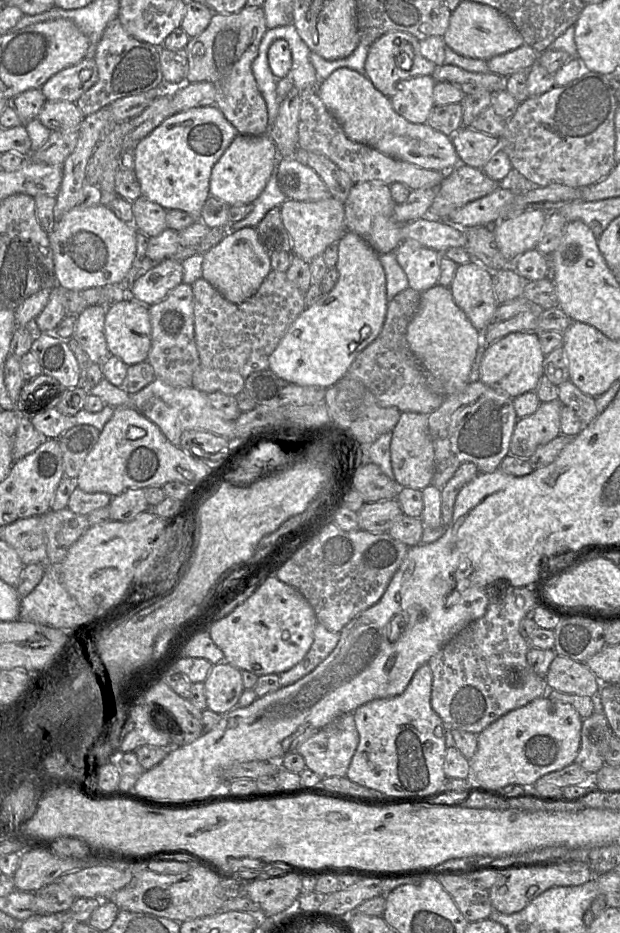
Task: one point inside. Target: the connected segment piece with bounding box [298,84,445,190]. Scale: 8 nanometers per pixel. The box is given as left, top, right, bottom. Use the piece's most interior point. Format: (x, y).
(319, 131)

